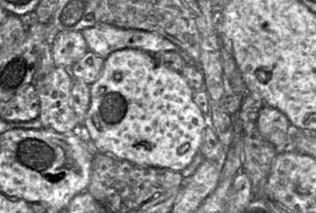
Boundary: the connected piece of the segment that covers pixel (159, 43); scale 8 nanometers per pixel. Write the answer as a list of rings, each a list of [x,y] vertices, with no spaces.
[[[97,23],[81,31],[91,52],[106,59],[120,49],[139,49],[151,54],[174,51],[187,63],[194,63],[188,53],[161,35],[138,29],[126,29],[107,23]]]

